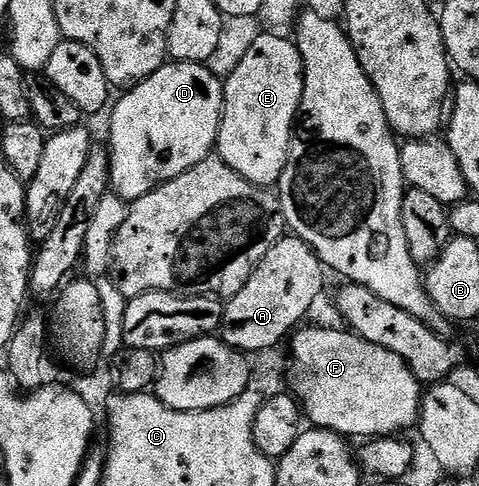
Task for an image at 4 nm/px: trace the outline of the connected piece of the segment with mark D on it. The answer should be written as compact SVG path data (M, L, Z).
M165 62L159 70L154 74L150 74L150 78L146 78L140 84L136 84L133 88L127 89L127 91L121 95L124 97L122 97L117 104L115 101L115 103L111 105L110 113L112 112L112 121L108 124L108 141L106 141L108 161L110 162L110 178L112 179L110 188L111 191L119 195L121 199L131 202L142 198L146 194L150 194L159 184L165 184L174 178L178 178L178 174L182 174L186 170L198 166L198 162L202 162L208 156L213 155L214 149L216 148L216 135L220 133L220 119L222 118L222 106L224 105L224 85L221 77L216 77L210 69L211 67L203 64Z

